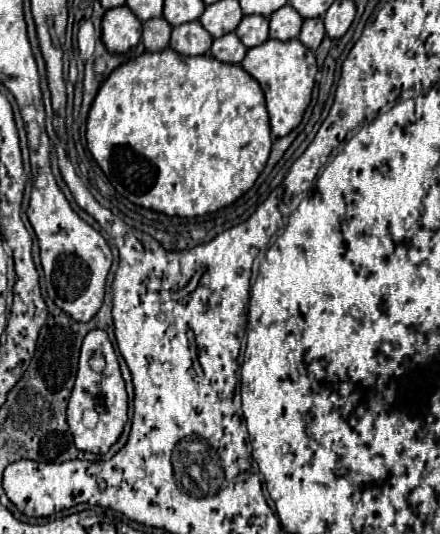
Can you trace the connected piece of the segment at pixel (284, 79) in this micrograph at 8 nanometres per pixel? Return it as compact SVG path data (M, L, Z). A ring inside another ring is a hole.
M269 37L265 43L247 49L247 55L241 61L241 67L259 81L265 93L267 111L271 117L271 135L283 137L289 131L293 131L301 123L303 113L311 101L311 91L313 91L315 73L317 73L313 51L305 47L299 39L279 41Z

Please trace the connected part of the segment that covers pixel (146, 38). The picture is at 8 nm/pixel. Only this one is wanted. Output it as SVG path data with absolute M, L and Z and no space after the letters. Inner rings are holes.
M155 17L143 23L143 45L147 51L163 51L169 45L171 25L163 17Z

